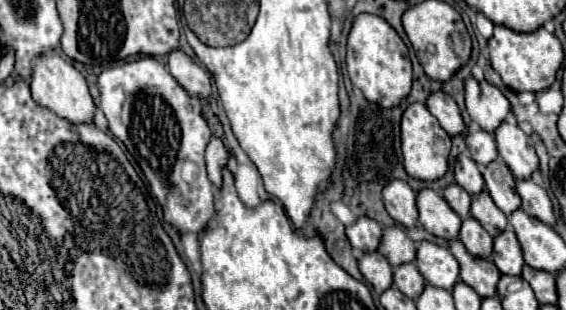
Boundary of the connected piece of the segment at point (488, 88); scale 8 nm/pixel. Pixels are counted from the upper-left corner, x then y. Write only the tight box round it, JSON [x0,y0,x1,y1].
[464,77,510,133]

